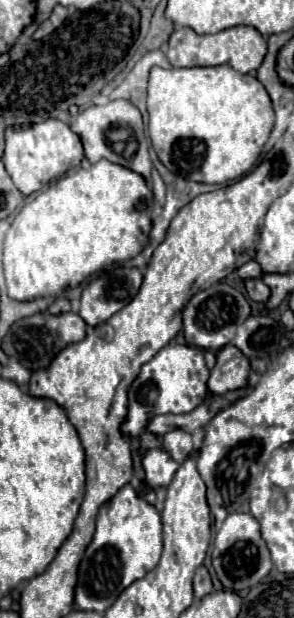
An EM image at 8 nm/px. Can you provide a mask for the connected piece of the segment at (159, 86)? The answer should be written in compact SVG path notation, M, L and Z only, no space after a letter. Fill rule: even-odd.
M229 65L215 67L153 67L149 77L149 137L159 161L175 175L199 183L225 183L245 175L259 159L261 149L273 129L275 113L271 99L259 79L251 73L233 71Z

